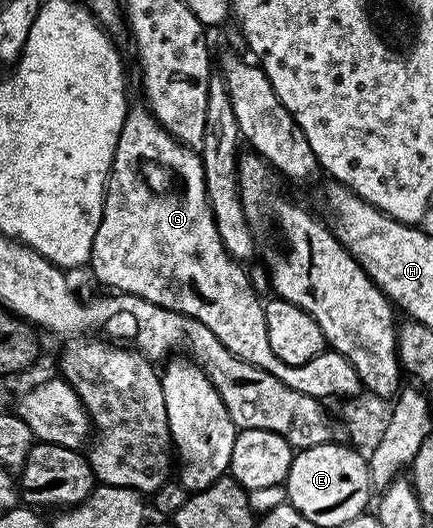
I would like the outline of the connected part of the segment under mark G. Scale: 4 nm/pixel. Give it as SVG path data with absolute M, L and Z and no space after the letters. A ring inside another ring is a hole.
M130 105L125 111L125 123L119 132L119 140L115 148L115 156L113 157L113 168L109 171L109 184L105 192L105 207L99 217L99 232L95 232L95 240L93 241L93 253L91 255L91 267L93 266L93 274L102 282L103 285L109 286L110 291L120 292L123 294L134 294L143 300L147 300L151 304L159 304L168 310L178 310L180 314L188 314L190 318L199 320L203 324L207 324L207 328L211 328L211 332L215 332L215 336L219 336L219 340L223 343L232 354L239 356L239 360L247 360L247 364L251 364L255 368L263 368L263 372L271 372L271 376L275 376L279 380L283 380L283 384L287 384L287 388L295 388L295 392L303 392L303 396L311 396L318 400L326 400L325 398L349 398L353 400L362 393L363 387L361 378L355 372L355 368L351 364L351 360L347 360L347 356L343 356L337 350L326 348L319 352L319 356L311 356L311 360L307 360L307 364L283 364L283 360L279 360L279 356L275 356L275 352L271 352L271 340L267 340L267 320L265 319L262 299L257 299L258 291L255 289L250 275L245 274L246 267L237 259L230 256L227 248L223 244L223 240L219 236L219 228L215 224L215 216L209 207L209 197L207 196L207 188L205 187L205 177L203 176L203 164L201 163L201 155L196 149L184 146L177 138L172 138L159 124L159 120L149 111L148 105L141 106Z

